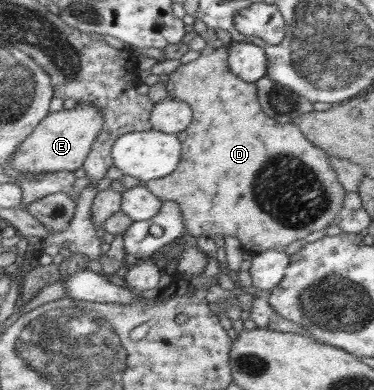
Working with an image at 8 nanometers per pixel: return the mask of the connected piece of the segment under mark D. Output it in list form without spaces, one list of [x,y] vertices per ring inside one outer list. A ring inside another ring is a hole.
[[[207,46],[199,56],[193,62],[179,65],[169,75],[166,84],[169,97],[188,103],[192,109],[192,120],[185,130],[187,139],[182,142],[178,166],[165,177],[146,181],[145,187],[162,202],[179,202],[183,227],[190,235],[209,239],[217,235],[235,237],[247,255],[267,250],[284,252],[293,241],[304,239],[310,233],[316,237],[328,226],[337,224],[344,210],[343,199],[347,190],[339,182],[337,172],[331,169],[327,154],[311,144],[292,122],[278,122],[263,112],[256,96],[256,83],[247,83],[231,73],[225,48]],[[281,183],[287,185],[285,195],[281,193]]]

